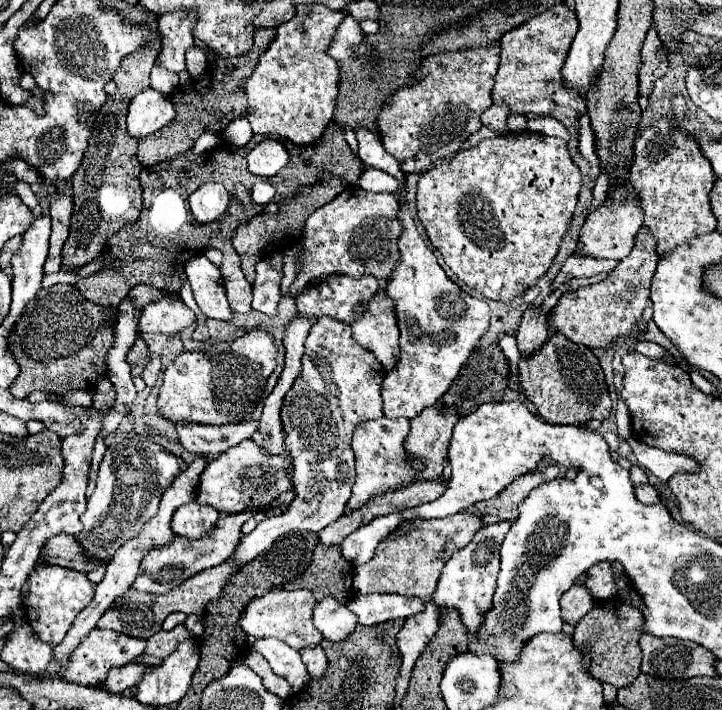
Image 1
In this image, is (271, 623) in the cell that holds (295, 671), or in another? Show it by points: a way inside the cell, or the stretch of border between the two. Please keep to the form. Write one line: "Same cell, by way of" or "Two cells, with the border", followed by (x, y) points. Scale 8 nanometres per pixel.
Two cells, with the border (247, 635), (255, 636), (259, 639), (277, 638), (294, 648), (294, 650), (300, 651)

